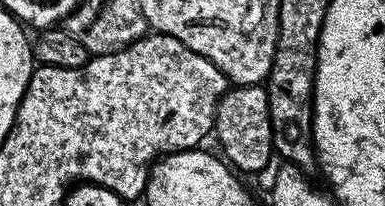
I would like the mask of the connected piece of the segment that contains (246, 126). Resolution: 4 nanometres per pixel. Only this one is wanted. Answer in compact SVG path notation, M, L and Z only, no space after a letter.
M241 84L229 87L216 107L214 136L220 139L219 151L223 159L237 173L260 172L274 160L267 87L264 84Z

